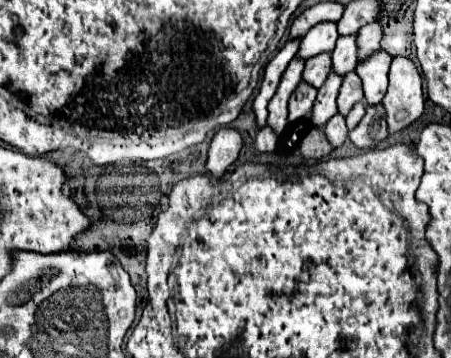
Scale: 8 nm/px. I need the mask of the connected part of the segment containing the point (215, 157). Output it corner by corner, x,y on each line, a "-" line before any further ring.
224,127
212,135
206,167
214,179
220,179
224,175
224,171
236,161
240,149
242,149
242,137
236,129

